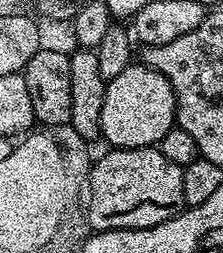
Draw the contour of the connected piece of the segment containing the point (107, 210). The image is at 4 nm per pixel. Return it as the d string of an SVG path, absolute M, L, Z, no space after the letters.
M156 146L118 147L106 152L89 173L89 225L94 232L147 229L181 214L185 207L183 168L175 161L167 161Z

